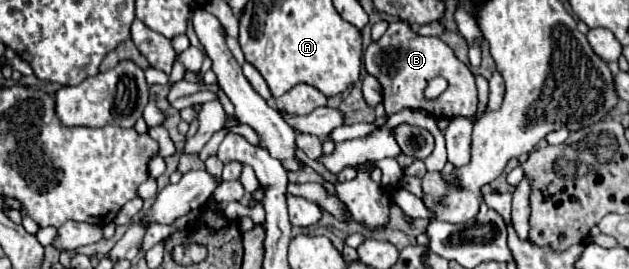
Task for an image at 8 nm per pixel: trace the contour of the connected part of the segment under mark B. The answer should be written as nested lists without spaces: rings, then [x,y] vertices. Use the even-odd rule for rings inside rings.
[[[393,21],[389,29],[379,41],[371,41],[371,45],[363,53],[365,73],[373,75],[383,87],[383,105],[387,115],[399,109],[425,109],[433,117],[471,117],[477,111],[477,87],[475,77],[467,65],[463,65],[449,45],[445,45],[439,37],[425,37],[411,29],[407,21]],[[433,77],[445,77],[449,87],[439,95],[437,103],[427,103],[423,97],[425,85]]]

